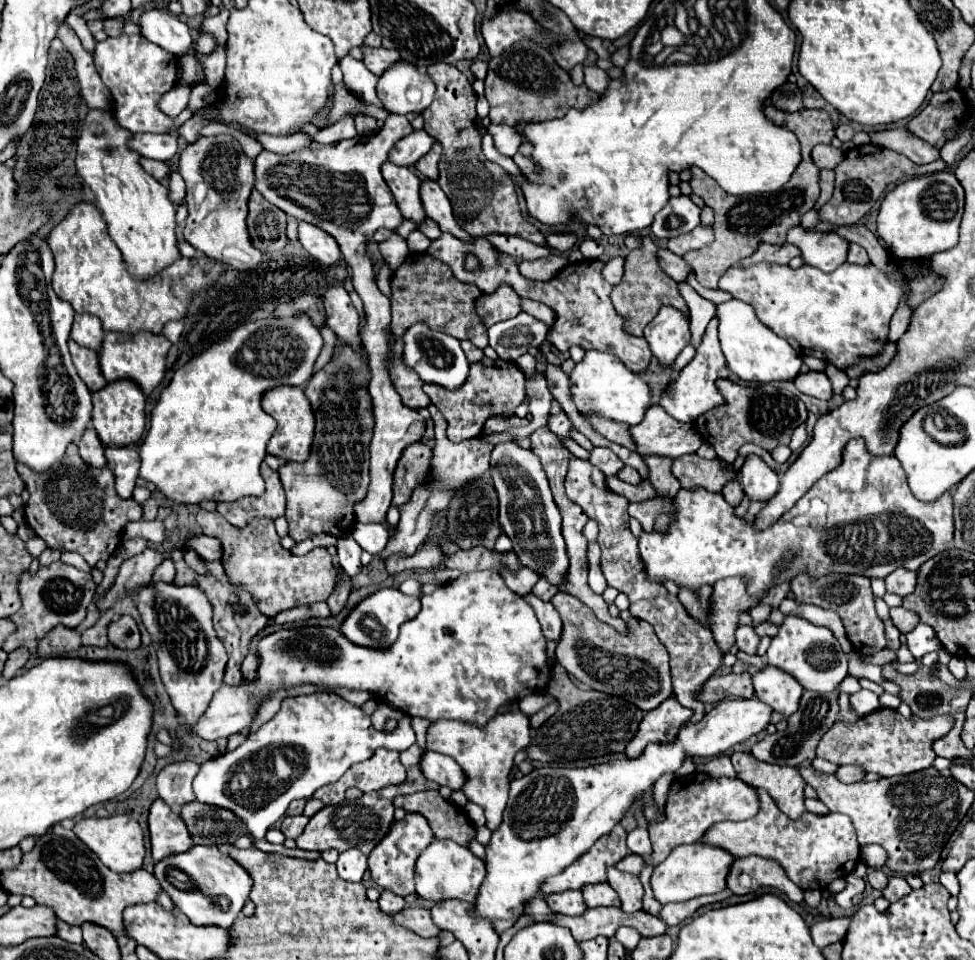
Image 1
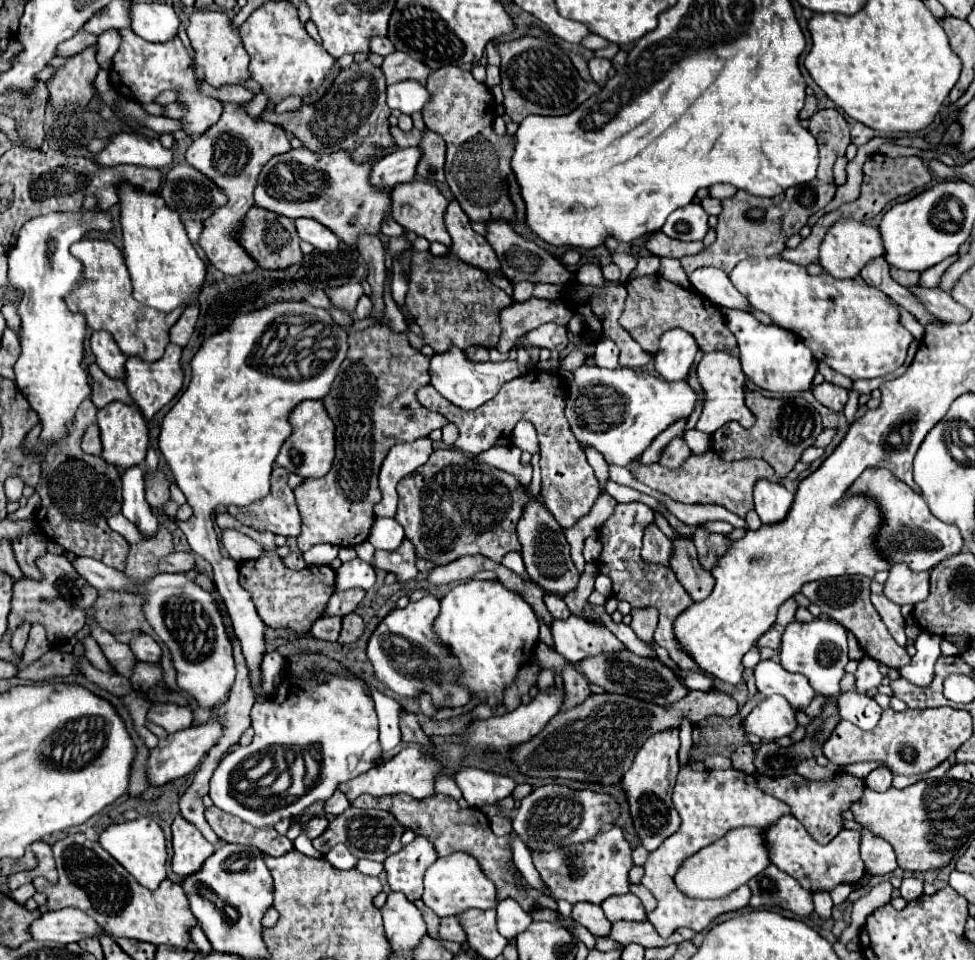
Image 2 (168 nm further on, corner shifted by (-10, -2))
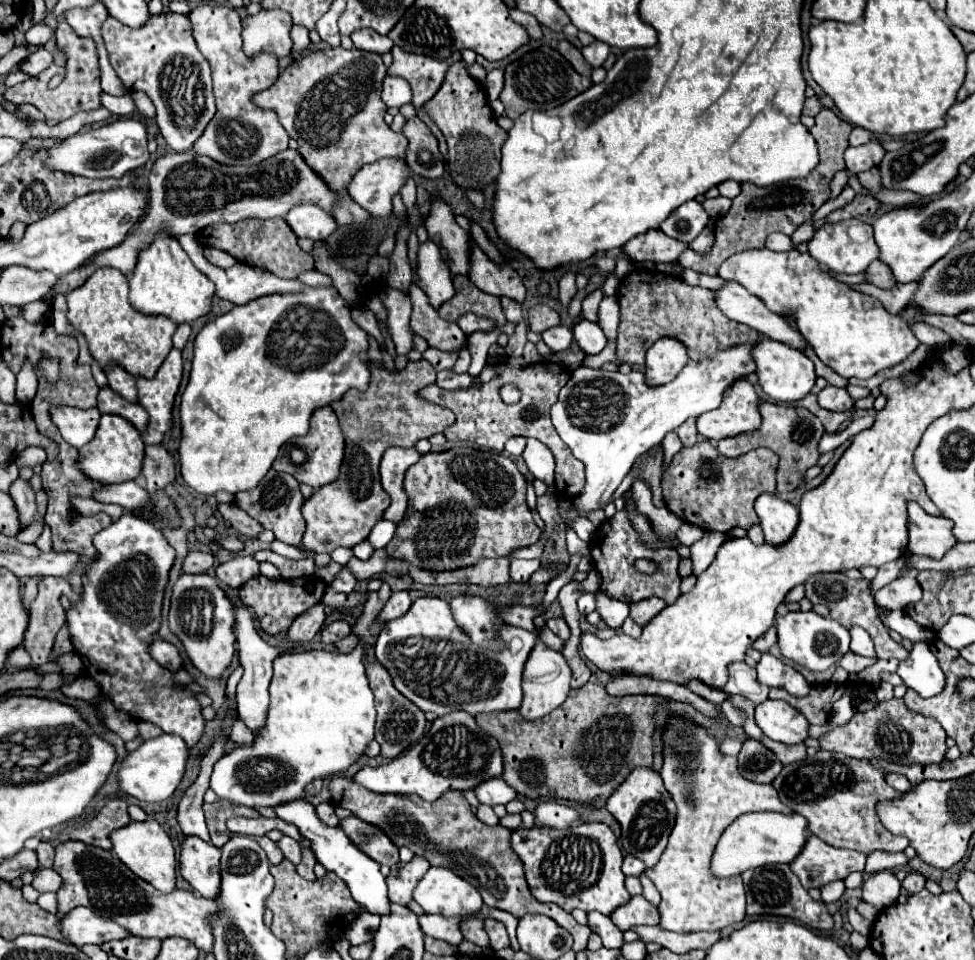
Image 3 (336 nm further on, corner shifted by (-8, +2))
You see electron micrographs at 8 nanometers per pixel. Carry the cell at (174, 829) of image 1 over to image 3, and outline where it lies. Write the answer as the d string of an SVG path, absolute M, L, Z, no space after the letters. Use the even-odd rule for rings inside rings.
M195 835L183 837L179 853L181 877L193 887L193 891L207 899L217 897L219 857L221 851L213 843L207 843Z

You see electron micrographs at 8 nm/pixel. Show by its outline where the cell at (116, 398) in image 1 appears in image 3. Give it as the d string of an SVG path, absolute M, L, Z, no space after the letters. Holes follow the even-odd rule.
M103 413L93 441L79 449L79 455L81 455L79 461L81 461L81 469L85 469L89 477L101 483L123 483L123 481L135 479L141 473L143 451L145 451L145 445L141 441L141 435L129 421L125 421L119 415Z

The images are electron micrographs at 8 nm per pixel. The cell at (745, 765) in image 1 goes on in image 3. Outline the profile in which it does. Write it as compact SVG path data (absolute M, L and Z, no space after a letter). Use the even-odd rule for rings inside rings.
M817 751L815 757L807 757L801 763L785 765L773 787L779 791L779 799L795 813L803 815L809 823L809 831L833 847L847 847L861 853L875 849L903 851L909 841L889 833L875 815L875 803L881 799L893 799L901 793L885 785L885 771L875 769L865 759L849 759L829 751Z

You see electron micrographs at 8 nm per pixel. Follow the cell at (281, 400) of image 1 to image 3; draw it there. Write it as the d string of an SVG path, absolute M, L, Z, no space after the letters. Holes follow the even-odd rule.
M319 407L313 411L311 415L311 423L309 423L309 433L303 437L295 437L291 441L287 441L281 449L279 455L273 463L273 469L277 471L285 471L291 473L299 483L307 483L313 489L333 481L333 477L337 477L339 473L339 465L343 461L343 433L339 429L337 417L333 413L331 407Z

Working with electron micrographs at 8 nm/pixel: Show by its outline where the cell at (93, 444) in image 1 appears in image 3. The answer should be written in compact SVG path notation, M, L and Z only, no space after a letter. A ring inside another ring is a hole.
M57 407L53 409L53 423L59 427L63 439L73 447L87 445L95 429L99 425L101 413L97 409L69 409L69 407Z

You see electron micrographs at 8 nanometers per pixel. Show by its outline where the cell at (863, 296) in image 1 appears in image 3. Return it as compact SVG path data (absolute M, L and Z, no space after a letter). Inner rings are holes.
M771 249L735 253L723 261L719 277L737 279L779 315L793 313L801 335L811 343L817 357L845 379L869 379L881 369L901 363L919 345L901 315L889 313L879 299L835 281L827 271L819 269L819 263L809 253L799 253L797 249L785 253Z

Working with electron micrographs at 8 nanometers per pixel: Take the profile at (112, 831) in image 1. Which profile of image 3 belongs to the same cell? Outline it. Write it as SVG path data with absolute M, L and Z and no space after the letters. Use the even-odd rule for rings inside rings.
M149 819L149 821L131 821L129 825L115 829L109 835L113 847L111 851L143 881L151 883L155 889L159 889L161 893L169 893L175 889L175 869L177 869L177 861L175 861L175 851L171 845L169 835L163 831L163 827Z

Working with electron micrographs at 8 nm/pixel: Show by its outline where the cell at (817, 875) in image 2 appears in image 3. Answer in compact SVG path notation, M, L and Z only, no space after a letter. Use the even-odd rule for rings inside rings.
M809 835L801 853L789 863L805 889L823 887L835 879L845 879L853 871L865 869L865 855L853 849L837 849L815 835Z

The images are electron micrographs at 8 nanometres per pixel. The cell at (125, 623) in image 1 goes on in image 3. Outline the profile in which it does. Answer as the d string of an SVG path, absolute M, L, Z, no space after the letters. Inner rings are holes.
M155 639L151 645L149 645L149 655L159 663L163 665L165 669L169 671L175 671L175 669L181 669L181 657L177 653L177 649L163 641L163 639Z

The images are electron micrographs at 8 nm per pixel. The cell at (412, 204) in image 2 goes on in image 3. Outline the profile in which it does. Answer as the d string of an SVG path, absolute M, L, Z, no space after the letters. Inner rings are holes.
M433 199L429 203L429 213L423 219L429 239L439 245L445 263L449 265L451 273L465 273L469 271L469 231L461 229L451 213L449 205L443 199Z

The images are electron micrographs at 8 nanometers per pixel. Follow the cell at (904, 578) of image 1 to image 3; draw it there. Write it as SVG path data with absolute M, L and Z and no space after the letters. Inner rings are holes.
M903 569L901 575L875 593L875 603L885 609L903 609L909 603L921 599L921 585L917 581L917 569Z

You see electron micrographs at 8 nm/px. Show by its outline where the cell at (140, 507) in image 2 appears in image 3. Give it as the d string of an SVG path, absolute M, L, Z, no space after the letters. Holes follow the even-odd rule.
M125 511L115 523L111 523L111 527L97 533L93 537L93 545L99 551L99 557L85 571L83 601L67 611L71 641L85 663L87 675L99 683L101 693L111 697L117 709L125 711L133 719L151 721L159 725L165 733L181 735L185 743L193 747L199 741L205 727L205 719L201 717L201 707L193 699L193 693L177 689L171 673L165 667L157 665L157 661L153 661L147 653L147 645L159 629L163 589L175 559L175 551L163 537L163 533L155 529L155 525L129 511Z

